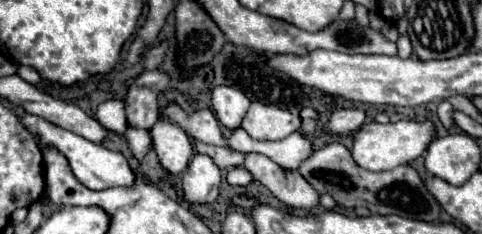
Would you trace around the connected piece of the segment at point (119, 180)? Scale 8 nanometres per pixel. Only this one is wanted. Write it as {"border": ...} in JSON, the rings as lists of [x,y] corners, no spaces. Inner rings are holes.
{"border":[[[24,113],[20,117],[20,123],[34,135],[40,139],[40,143],[44,147],[52,147],[56,151],[60,151],[70,167],[72,167],[72,173],[74,177],[88,189],[92,191],[102,191],[102,189],[110,189],[110,187],[132,187],[134,181],[136,181],[136,173],[132,171],[132,167],[128,165],[126,157],[122,153],[114,153],[114,151],[108,151],[104,149],[102,145],[96,145],[96,143],[88,143],[84,137],[72,133],[72,131],[66,131],[66,129],[60,129],[58,125],[52,125],[50,121],[38,117],[38,115],[32,115],[32,113]]]}

